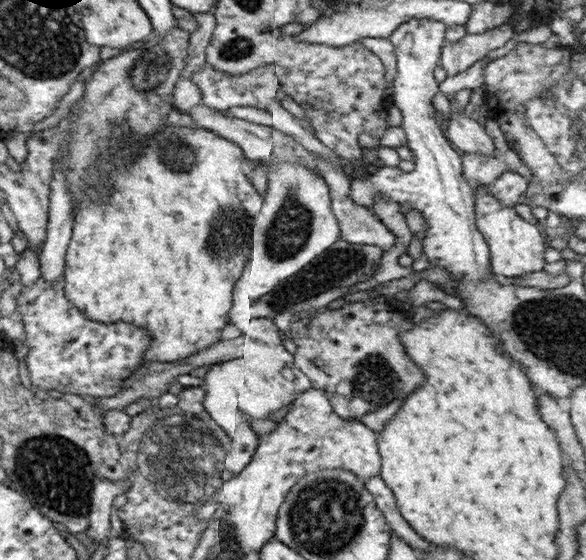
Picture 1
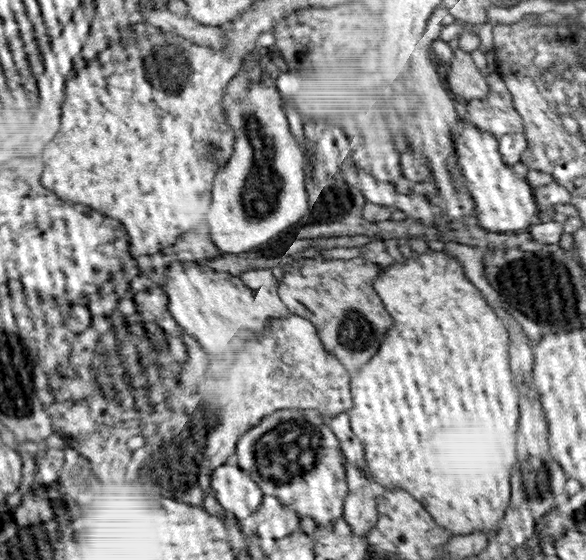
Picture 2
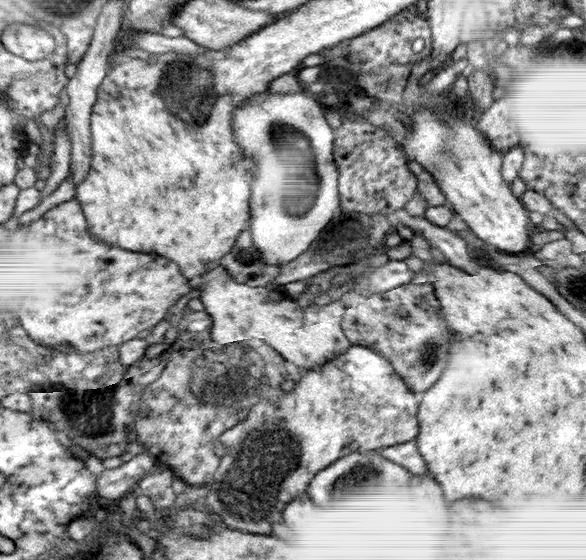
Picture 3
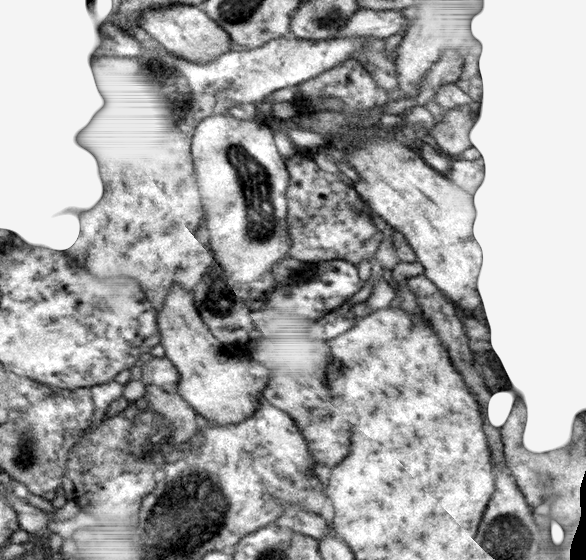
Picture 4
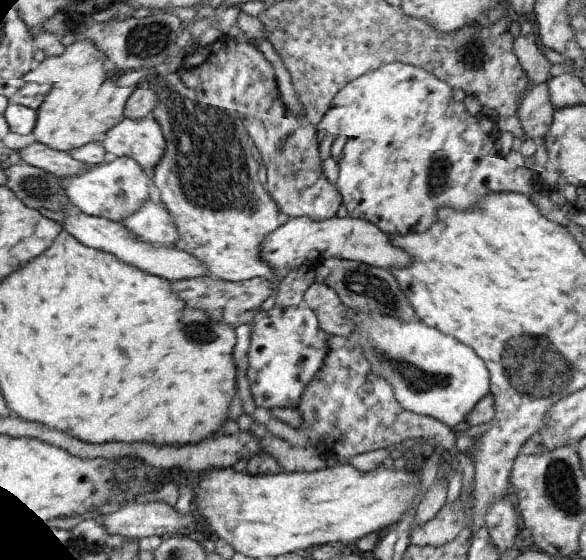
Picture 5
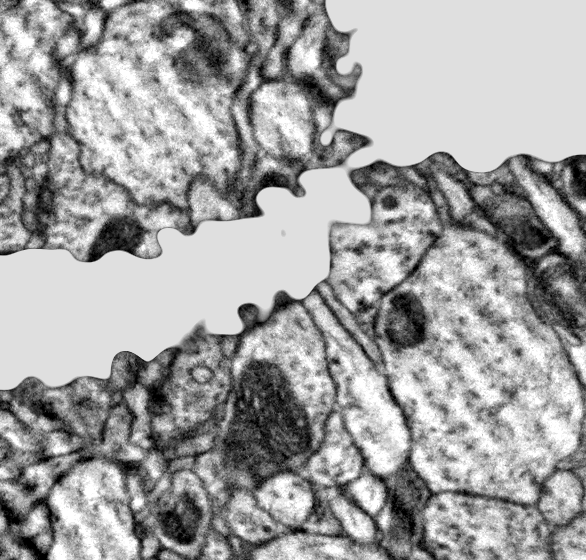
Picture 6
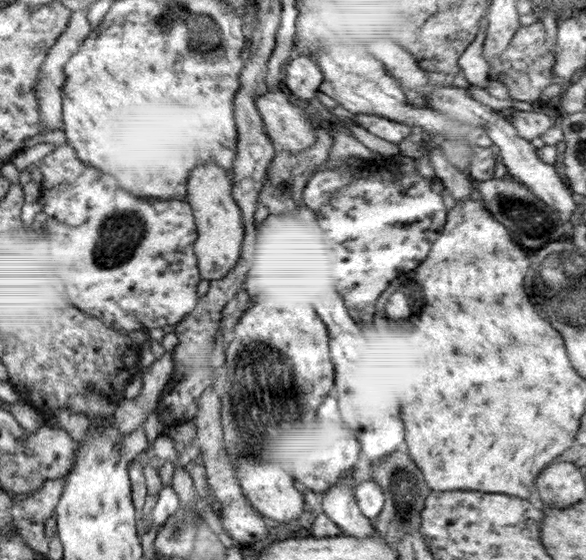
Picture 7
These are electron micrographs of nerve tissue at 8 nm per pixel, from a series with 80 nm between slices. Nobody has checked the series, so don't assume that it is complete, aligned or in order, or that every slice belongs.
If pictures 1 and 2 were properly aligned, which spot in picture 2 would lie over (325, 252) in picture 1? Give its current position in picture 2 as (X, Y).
(294, 226)

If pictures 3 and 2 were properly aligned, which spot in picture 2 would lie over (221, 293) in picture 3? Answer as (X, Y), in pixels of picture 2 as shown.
(176, 266)

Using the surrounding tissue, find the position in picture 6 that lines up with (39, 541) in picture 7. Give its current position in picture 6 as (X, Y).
(28, 522)

